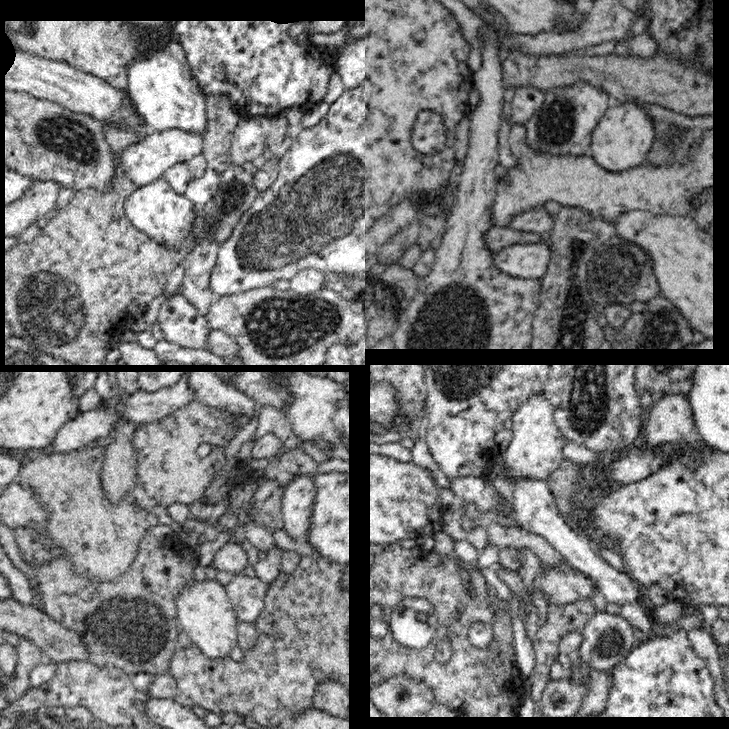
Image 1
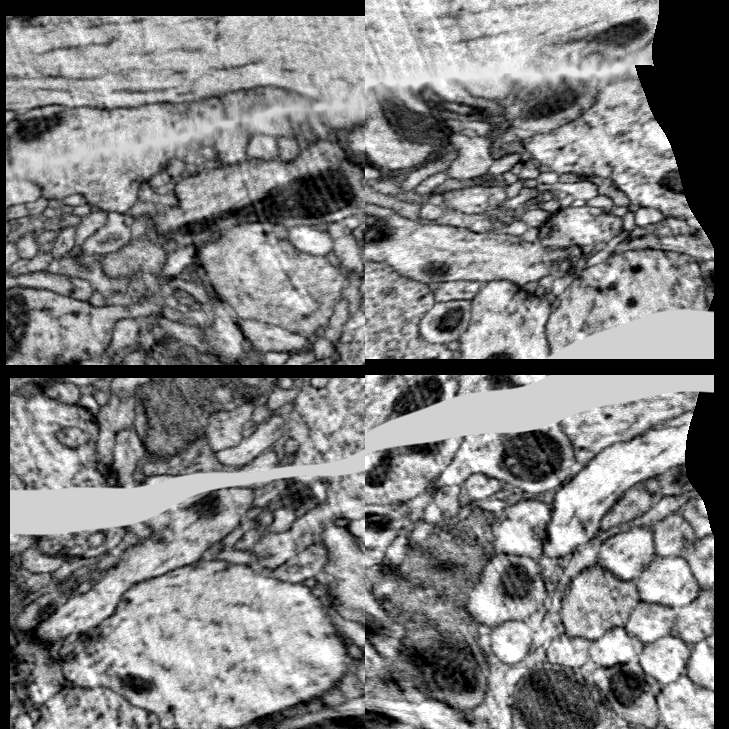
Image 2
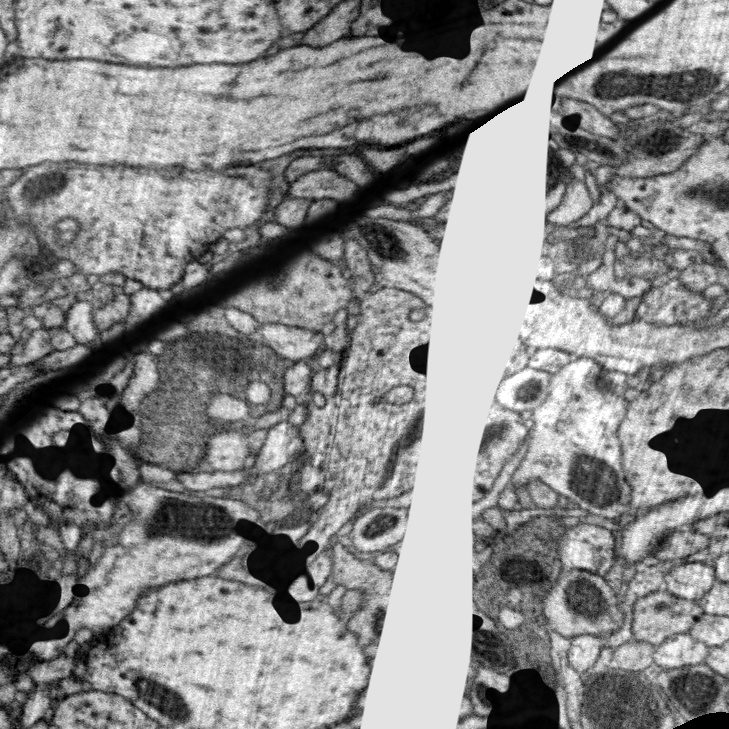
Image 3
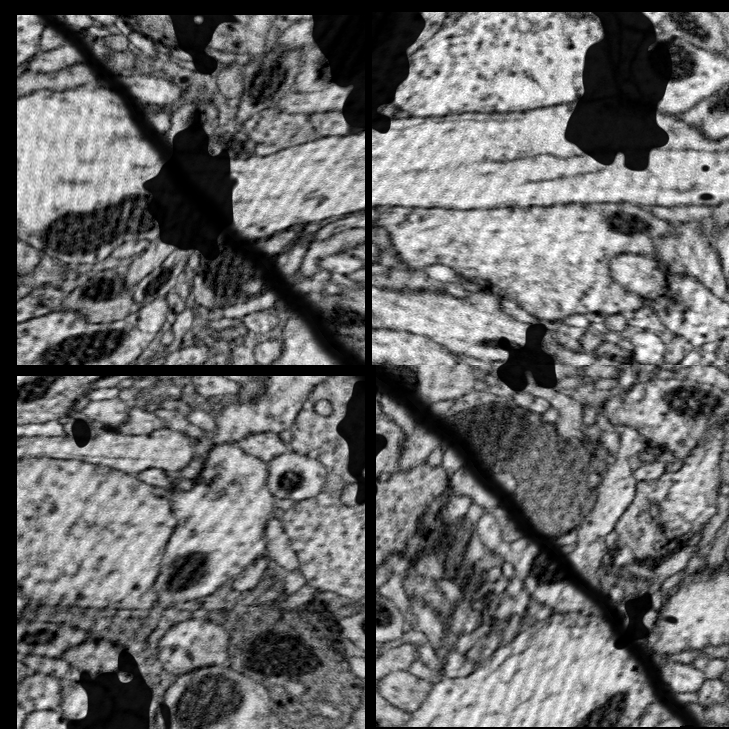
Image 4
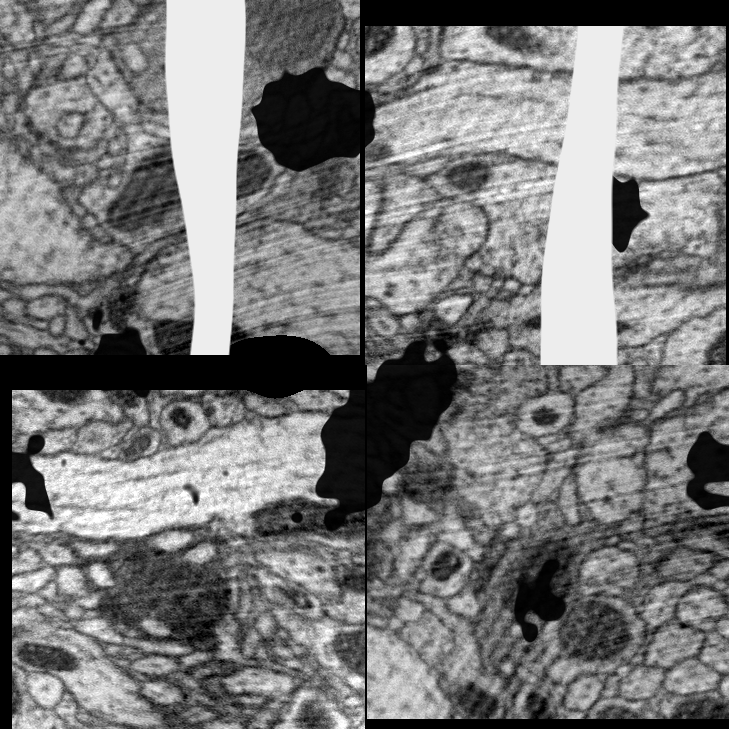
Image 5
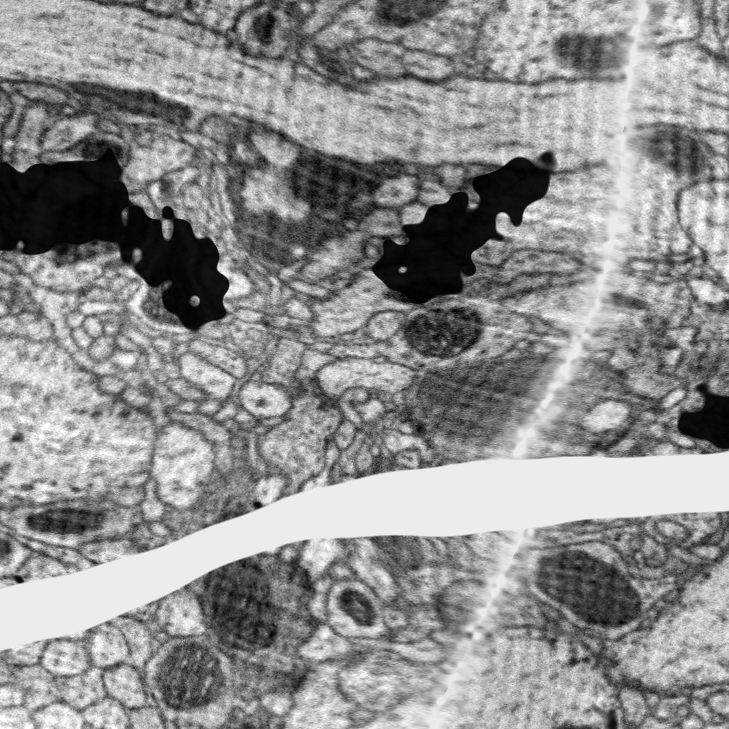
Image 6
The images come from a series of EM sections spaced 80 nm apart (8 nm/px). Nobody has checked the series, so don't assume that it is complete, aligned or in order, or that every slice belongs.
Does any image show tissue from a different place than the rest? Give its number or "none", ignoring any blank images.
1

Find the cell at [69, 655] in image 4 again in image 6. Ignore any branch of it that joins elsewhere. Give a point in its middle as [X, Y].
[113, 553]

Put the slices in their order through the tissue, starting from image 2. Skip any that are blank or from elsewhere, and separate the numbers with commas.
2, 3, 4, 5, 6

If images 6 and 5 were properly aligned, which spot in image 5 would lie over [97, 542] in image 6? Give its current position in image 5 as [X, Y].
[687, 554]

